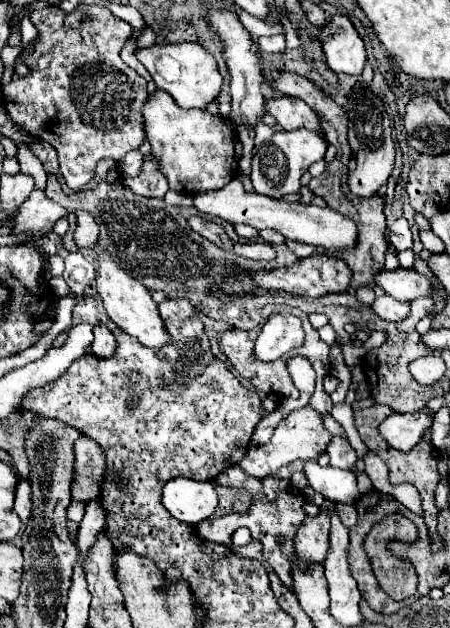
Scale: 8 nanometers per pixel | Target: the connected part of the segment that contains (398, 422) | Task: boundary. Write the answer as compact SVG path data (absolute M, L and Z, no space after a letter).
M415 411L407 415L391 413L389 417L385 417L377 431L389 447L407 453L421 441L421 433L429 423L431 419L425 411Z

